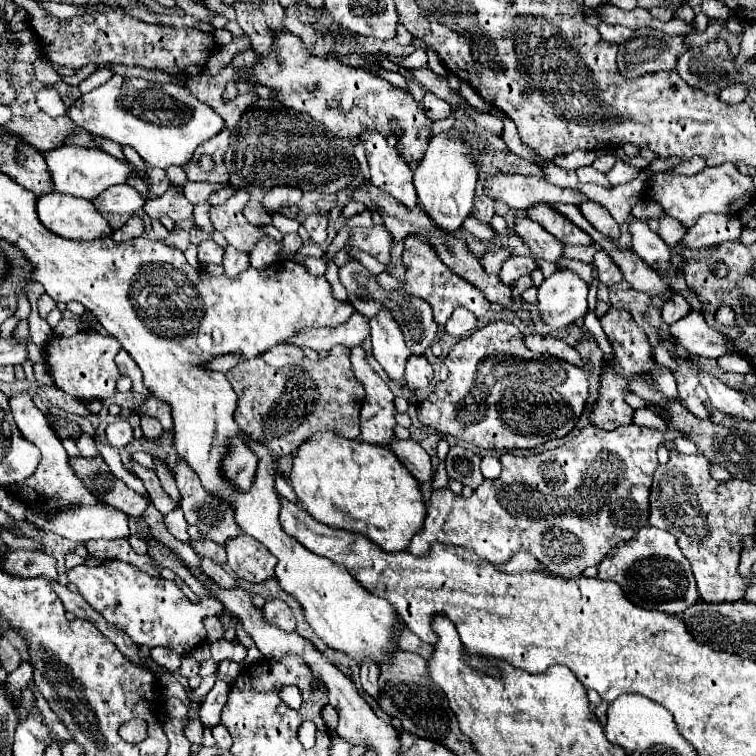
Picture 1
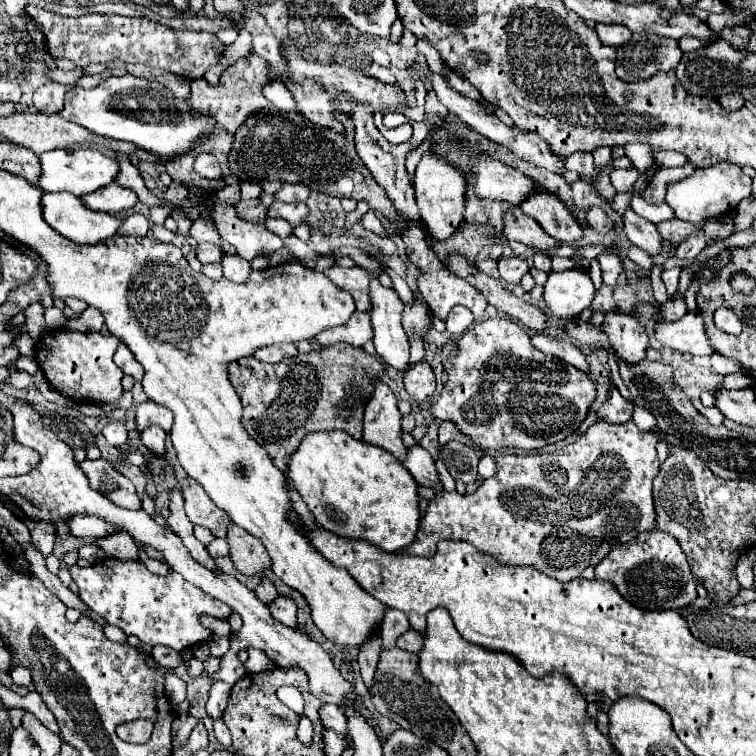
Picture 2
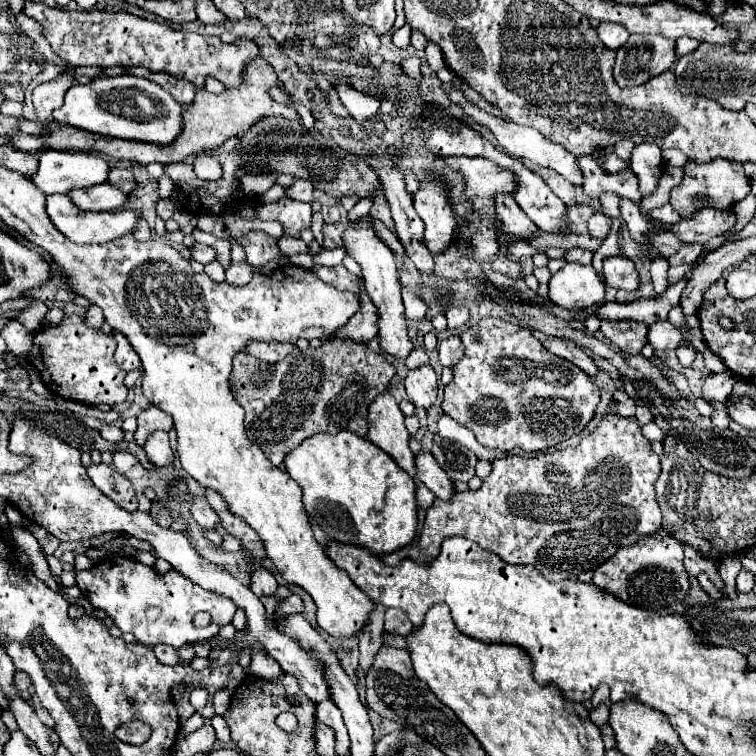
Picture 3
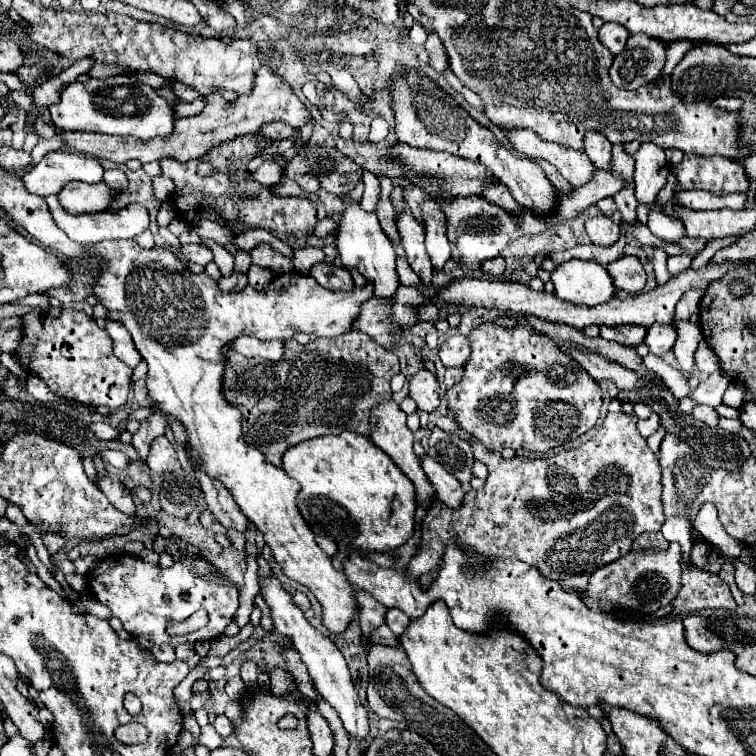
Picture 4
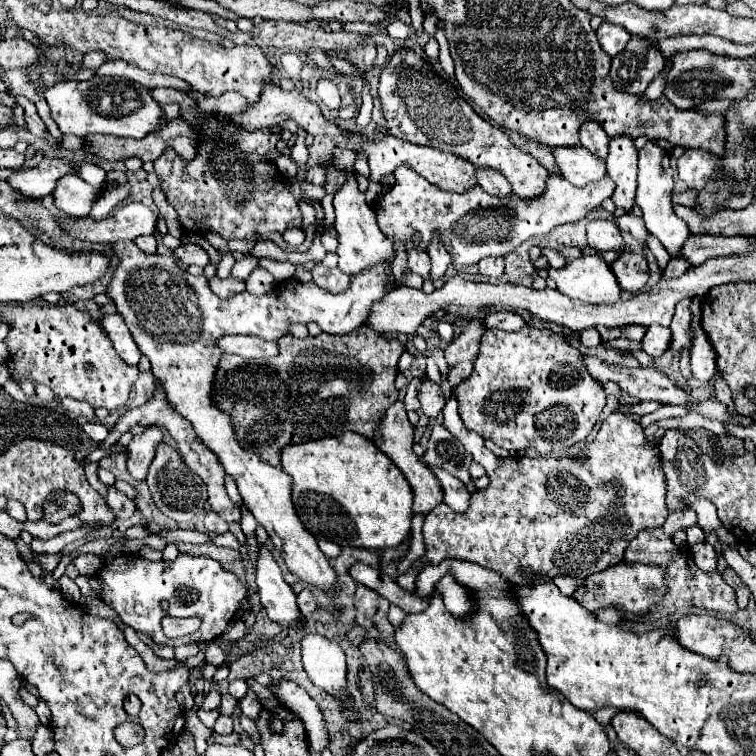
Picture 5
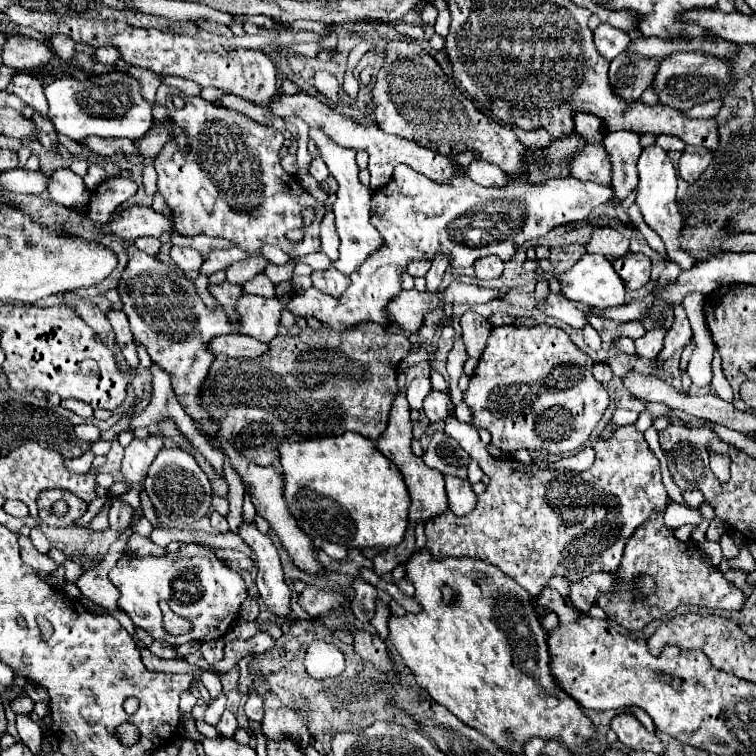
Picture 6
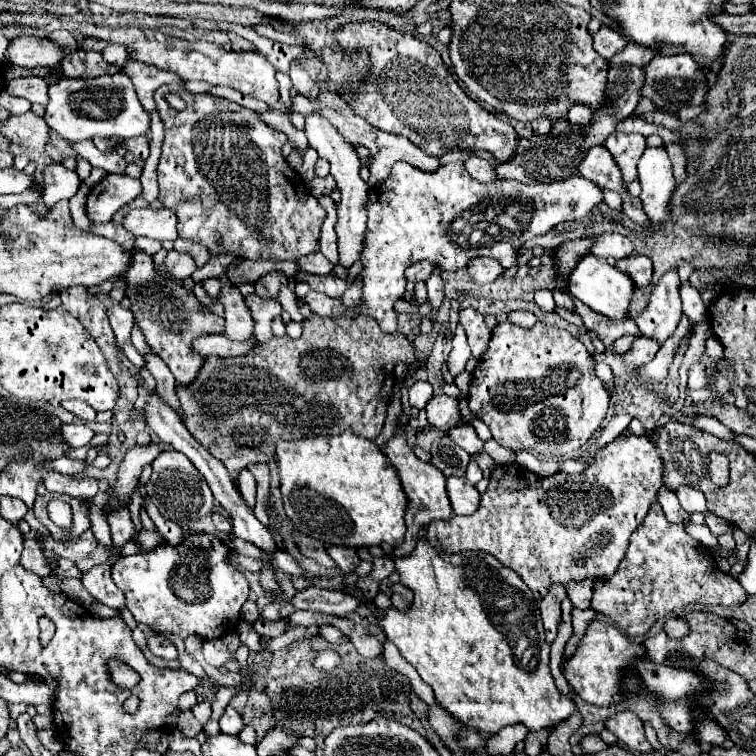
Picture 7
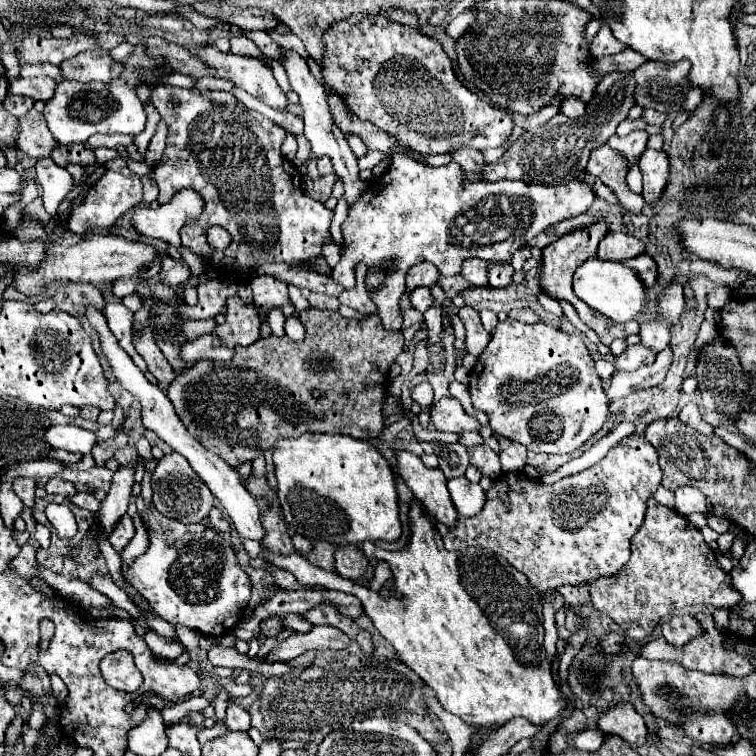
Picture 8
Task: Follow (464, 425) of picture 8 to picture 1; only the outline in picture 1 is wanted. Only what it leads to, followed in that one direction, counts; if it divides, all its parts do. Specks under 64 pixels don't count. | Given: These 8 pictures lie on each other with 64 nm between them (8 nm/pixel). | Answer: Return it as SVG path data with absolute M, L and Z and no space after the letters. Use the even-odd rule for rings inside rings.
M410 356L408 358L408 364L406 364L406 382L408 382L408 388L412 392L418 392L418 390L426 390L430 388L430 382L432 382L432 366L428 364L428 360L424 356Z

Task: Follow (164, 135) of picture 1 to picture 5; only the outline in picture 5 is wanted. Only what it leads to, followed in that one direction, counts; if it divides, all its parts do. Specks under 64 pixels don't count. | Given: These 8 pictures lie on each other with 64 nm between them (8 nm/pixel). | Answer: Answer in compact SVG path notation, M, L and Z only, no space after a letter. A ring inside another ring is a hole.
M94 76L88 82L62 80L46 88L44 98L52 110L52 120L58 124L62 134L110 134L118 138L144 138L148 132L160 128L162 108L154 102L148 88L138 82L110 76Z

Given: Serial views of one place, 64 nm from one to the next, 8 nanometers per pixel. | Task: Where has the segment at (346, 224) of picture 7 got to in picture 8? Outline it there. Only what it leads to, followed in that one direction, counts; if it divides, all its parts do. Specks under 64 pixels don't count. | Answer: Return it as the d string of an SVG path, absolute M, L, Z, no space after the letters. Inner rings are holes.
M282 50L282 66L286 68L288 82L292 90L300 96L300 106L302 106L302 120L304 120L304 136L312 144L312 152L316 156L330 156L334 162L334 172L344 180L344 196L348 204L354 204L360 194L364 192L364 182L358 178L358 158L352 154L342 130L332 122L332 114L328 114L328 102L324 98L324 86L314 80L310 74L310 68L302 56L298 56L294 50Z

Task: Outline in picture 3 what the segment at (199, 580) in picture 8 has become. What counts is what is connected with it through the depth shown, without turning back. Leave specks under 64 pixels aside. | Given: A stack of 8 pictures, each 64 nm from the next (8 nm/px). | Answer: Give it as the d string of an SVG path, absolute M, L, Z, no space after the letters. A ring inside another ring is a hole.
M110 554L104 560L96 562L90 570L76 574L78 586L94 608L102 608L114 620L114 624L122 632L130 632L138 638L138 642L146 646L170 644L180 648L184 644L194 644L198 640L214 638L222 626L232 622L236 606L232 606L230 598L222 594L212 594L188 582L176 570L168 570L166 574L158 574L152 566L138 562L132 556ZM206 610L212 616L212 624L206 628L194 628L192 618L196 612Z

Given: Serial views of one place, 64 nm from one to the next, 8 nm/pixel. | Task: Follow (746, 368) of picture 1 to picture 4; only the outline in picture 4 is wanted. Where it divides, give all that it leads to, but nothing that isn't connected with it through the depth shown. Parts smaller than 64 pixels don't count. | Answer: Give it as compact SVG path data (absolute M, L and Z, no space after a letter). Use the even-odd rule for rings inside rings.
M702 340L696 354L694 354L694 364L696 364L696 370L702 374L702 376L710 376L712 372L720 370L720 364L718 364L718 358L716 354L712 354L712 348Z

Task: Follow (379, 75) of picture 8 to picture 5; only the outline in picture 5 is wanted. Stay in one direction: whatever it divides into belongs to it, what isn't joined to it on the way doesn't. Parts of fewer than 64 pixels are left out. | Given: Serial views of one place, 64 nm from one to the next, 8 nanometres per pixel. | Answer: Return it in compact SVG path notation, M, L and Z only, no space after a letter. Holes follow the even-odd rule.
M398 48L380 76L378 96L388 134L406 142L452 152L476 166L496 168L506 176L512 192L520 194L522 198L532 198L544 192L548 178L546 168L542 168L526 150L514 146L510 136L500 126L480 118L474 108L456 92L452 82L436 74L424 56L416 54L412 48Z

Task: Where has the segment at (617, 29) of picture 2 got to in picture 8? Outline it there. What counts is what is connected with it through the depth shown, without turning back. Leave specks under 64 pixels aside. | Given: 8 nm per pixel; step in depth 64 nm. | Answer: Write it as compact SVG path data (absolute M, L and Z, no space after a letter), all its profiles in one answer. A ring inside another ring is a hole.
M602 26L600 32L596 34L596 38L590 44L590 54L594 58L602 58L602 56L610 56L610 54L618 54L626 50L626 46L622 42L618 42L612 34L612 30L608 30L608 26Z

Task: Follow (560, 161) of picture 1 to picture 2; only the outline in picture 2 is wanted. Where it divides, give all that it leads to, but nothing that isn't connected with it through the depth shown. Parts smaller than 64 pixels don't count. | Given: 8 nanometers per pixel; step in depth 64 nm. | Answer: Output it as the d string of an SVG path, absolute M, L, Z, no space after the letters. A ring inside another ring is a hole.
M574 152L566 157L566 168L578 172L580 178L590 186L594 186L594 178L600 176L598 168L594 166L592 154L584 154L584 152Z

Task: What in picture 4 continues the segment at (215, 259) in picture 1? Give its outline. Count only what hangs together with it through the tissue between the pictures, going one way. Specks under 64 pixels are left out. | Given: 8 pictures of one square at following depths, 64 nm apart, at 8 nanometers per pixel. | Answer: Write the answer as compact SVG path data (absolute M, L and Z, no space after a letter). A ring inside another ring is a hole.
M182 244L180 252L186 258L186 262L196 262L196 264L202 264L202 266L212 262L212 250L202 246L202 244Z

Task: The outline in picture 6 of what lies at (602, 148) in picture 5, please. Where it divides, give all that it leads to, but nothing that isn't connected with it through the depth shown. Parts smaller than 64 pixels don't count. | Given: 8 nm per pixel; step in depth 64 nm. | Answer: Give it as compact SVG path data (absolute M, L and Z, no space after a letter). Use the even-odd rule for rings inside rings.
M574 112L574 128L590 142L590 144L602 144L602 122L600 118L588 114L588 112Z

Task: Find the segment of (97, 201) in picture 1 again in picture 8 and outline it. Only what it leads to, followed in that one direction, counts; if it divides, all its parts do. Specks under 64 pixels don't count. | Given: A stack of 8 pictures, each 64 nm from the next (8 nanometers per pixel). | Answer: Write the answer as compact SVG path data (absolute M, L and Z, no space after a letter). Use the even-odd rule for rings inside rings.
M36 158L36 182L42 186L42 200L48 214L56 214L60 200L70 192L72 188L72 176L66 168L60 168L54 164L52 158Z

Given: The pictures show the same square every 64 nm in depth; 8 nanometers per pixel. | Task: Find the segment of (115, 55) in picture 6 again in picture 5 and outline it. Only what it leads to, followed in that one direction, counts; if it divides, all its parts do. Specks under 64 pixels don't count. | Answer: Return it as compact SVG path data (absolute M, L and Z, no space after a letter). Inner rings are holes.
M98 50L96 52L90 52L90 54L84 54L84 60L82 60L82 66L88 66L88 68L98 68L106 62L108 58L104 58L104 54L100 54Z

